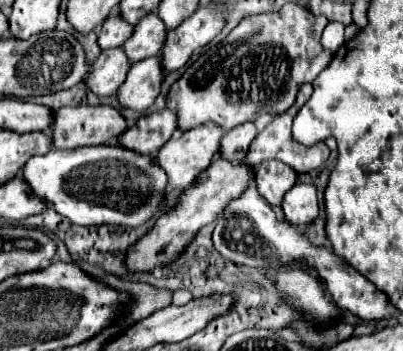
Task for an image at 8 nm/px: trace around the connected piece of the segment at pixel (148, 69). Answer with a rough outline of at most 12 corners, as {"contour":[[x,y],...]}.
{"contour":[[161,54],[135,62],[117,98],[147,110],[161,92]]}

